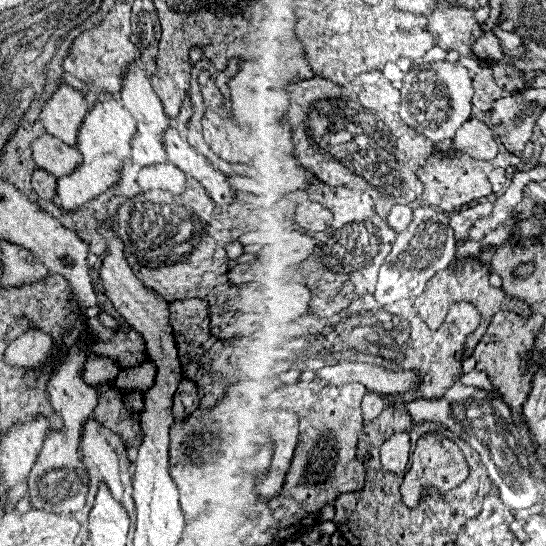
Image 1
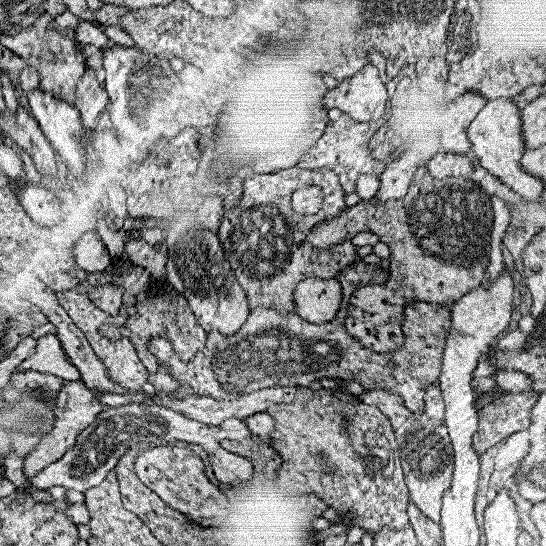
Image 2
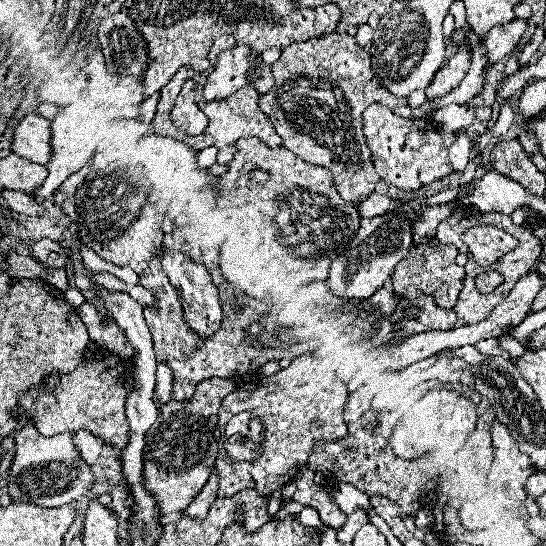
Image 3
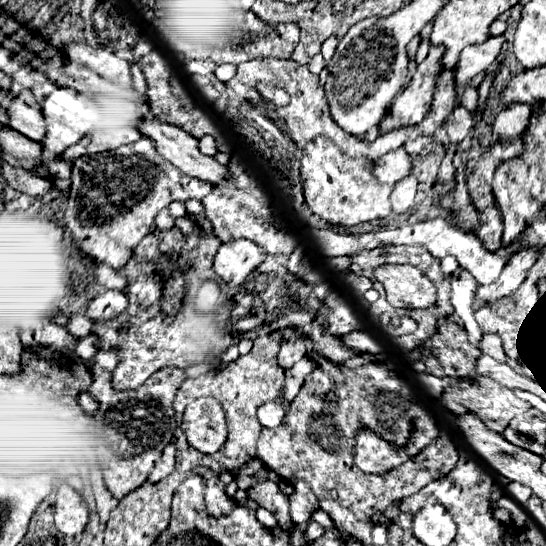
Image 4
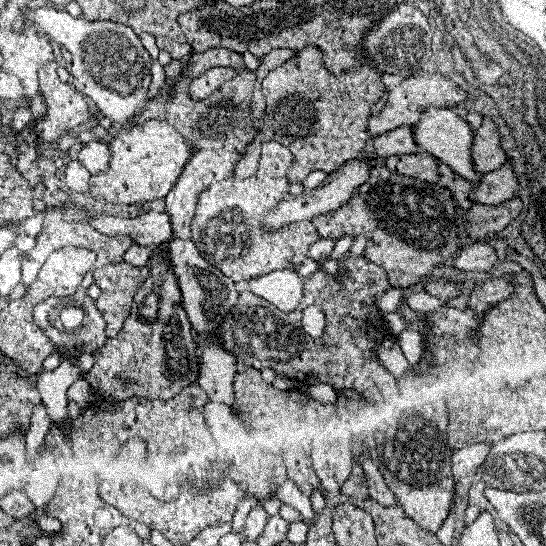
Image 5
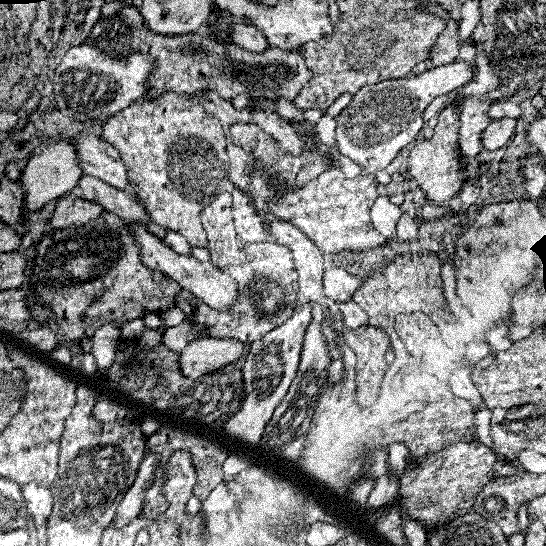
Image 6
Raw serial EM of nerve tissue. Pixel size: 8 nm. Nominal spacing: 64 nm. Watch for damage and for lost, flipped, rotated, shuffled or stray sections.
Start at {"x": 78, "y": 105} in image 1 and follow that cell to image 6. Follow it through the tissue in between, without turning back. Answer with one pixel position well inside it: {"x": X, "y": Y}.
{"x": 7, "y": 203}

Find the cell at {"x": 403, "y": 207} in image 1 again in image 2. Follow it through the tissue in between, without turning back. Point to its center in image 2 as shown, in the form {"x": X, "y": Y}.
{"x": 211, "y": 212}

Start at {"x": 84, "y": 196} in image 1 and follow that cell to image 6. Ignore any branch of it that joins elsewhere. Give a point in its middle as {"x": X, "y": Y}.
{"x": 54, "y": 171}

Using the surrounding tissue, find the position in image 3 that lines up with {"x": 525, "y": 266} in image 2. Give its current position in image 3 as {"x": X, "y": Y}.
{"x": 55, "y": 251}

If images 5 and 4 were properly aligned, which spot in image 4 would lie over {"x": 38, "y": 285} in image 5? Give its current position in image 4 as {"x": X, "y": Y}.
{"x": 429, "y": 301}

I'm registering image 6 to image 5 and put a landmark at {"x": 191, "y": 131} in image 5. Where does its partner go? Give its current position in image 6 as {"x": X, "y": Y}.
{"x": 292, "y": 186}

